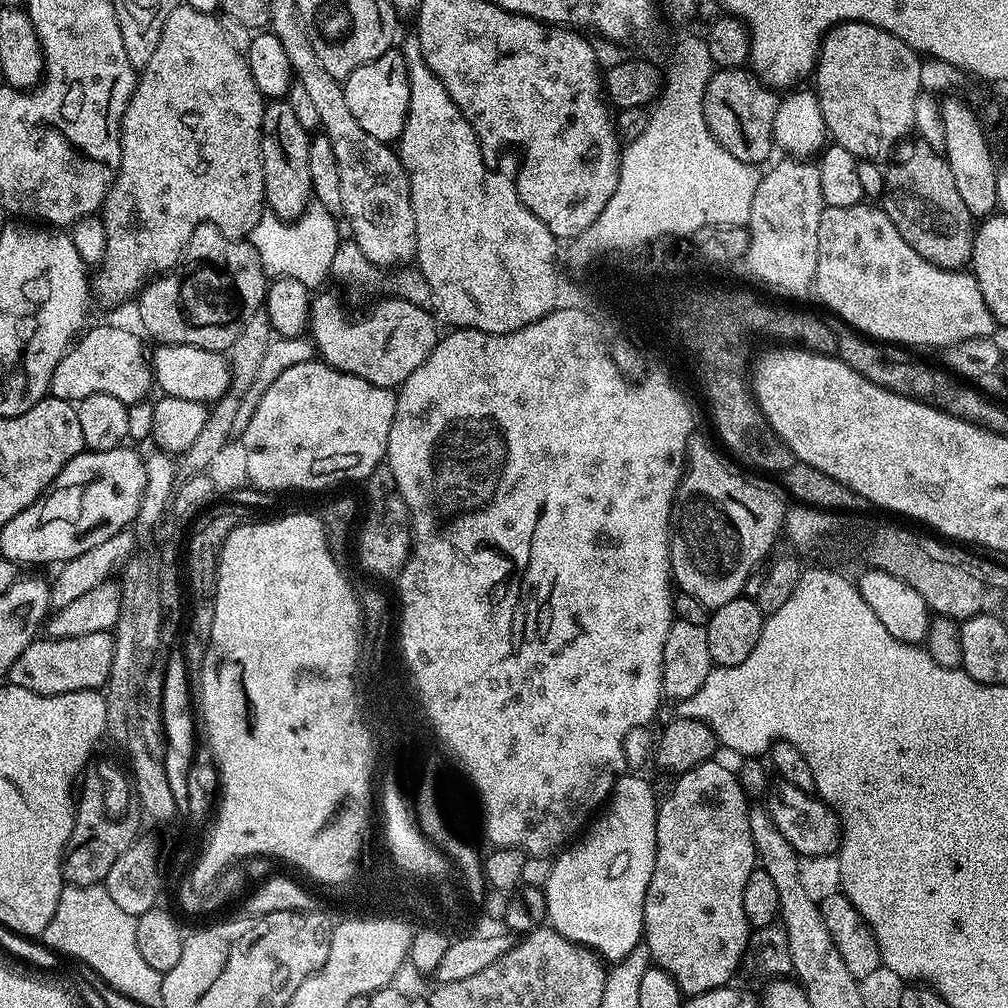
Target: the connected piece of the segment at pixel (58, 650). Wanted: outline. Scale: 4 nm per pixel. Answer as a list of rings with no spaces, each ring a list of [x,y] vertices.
[[[94,632],[81,636],[37,638],[33,640],[10,666],[7,683],[22,686],[22,690],[34,690],[34,694],[53,696],[71,692],[90,692],[105,687],[116,650],[112,632]]]

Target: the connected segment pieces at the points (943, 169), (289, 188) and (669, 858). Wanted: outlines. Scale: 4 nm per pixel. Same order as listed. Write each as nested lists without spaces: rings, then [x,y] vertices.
[[[920,148],[884,174],[882,207],[906,242],[926,262],[939,268],[960,270],[971,261],[974,219],[966,210],[947,160],[939,151]]]
[[[286,100],[271,101],[264,109],[263,130],[260,137],[264,198],[267,207],[278,219],[295,222],[313,199],[310,182],[310,134],[299,125],[294,110]]]
[[[707,762],[694,766],[687,772],[679,773],[675,777],[676,785],[672,788],[672,793],[668,797],[659,801],[656,809],[656,861],[654,862],[654,874],[650,874],[648,889],[644,895],[644,934],[643,943],[647,945],[651,956],[651,963],[655,967],[661,968],[680,988],[685,997],[700,996],[704,992],[709,992],[715,988],[723,988],[733,983],[732,975],[736,972],[736,967],[741,967],[744,959],[744,952],[748,949],[748,938],[750,935],[750,925],[746,918],[746,910],[742,910],[742,890],[746,886],[746,878],[758,866],[758,853],[755,848],[754,838],[750,832],[750,797],[742,790],[740,777],[735,771],[732,772],[724,764],[717,762]]]

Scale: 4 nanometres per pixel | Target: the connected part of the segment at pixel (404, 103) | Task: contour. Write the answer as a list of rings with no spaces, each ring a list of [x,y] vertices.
[[[389,50],[386,54],[358,66],[358,70],[354,70],[343,81],[343,85],[350,114],[354,114],[358,126],[362,126],[362,130],[366,130],[370,138],[385,142],[399,141],[410,106],[410,82],[403,51]]]

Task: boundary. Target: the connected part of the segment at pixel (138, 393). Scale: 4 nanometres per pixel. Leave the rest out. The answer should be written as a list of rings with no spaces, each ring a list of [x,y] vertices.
[[[100,324],[88,330],[58,362],[52,378],[51,395],[59,400],[78,402],[90,398],[90,394],[110,394],[110,398],[118,398],[118,402],[135,406],[154,388],[152,361],[149,353],[144,353],[143,342],[130,329],[119,328],[116,324]]]

